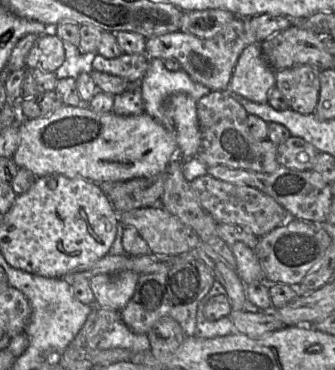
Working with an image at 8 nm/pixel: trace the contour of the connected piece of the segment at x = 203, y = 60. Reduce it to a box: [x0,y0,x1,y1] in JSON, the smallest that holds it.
[145,17,257,91]

